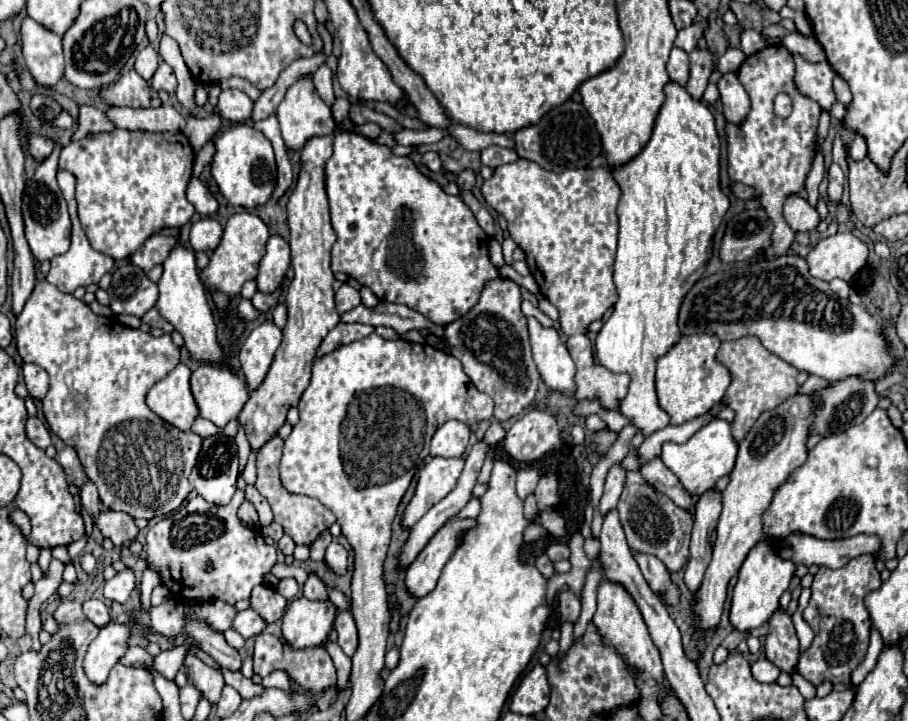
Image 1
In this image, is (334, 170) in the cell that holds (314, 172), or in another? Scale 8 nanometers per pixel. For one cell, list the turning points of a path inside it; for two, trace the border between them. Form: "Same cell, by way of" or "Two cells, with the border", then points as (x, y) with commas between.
Two cells, with the border (331, 251), (335, 241), (337, 241), (337, 234), (334, 232), (330, 220), (329, 200), (325, 189), (325, 165), (333, 156), (335, 137), (343, 131)

